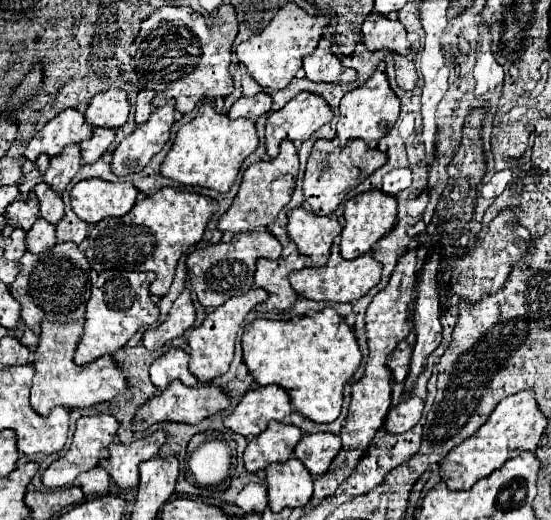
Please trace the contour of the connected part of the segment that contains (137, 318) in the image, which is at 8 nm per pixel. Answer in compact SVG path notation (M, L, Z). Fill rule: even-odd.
M106 270L98 276L92 286L92 296L86 304L86 322L84 334L74 354L76 364L90 364L104 354L112 354L122 348L142 326L152 326L158 322L158 306L150 298L150 284L154 282L154 272L116 272Z

